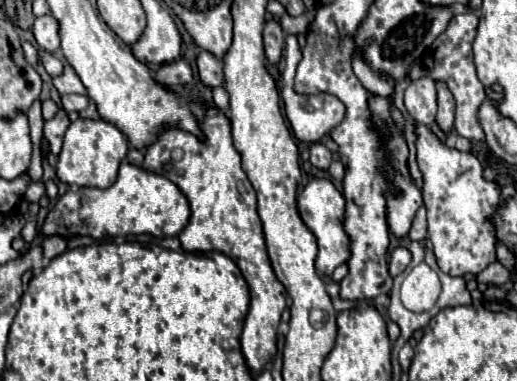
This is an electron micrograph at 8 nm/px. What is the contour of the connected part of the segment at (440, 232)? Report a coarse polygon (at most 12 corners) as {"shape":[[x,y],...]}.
{"shape":[[417,127],[429,241],[443,273],[497,261],[501,187]]}

